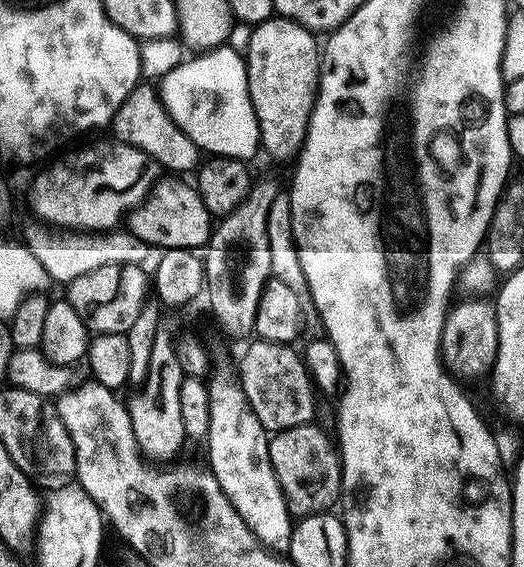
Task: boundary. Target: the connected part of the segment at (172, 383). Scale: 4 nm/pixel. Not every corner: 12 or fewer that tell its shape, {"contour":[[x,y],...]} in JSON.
{"contour":[[161,326],[148,377],[127,401],[139,451],[186,444],[174,336]]}

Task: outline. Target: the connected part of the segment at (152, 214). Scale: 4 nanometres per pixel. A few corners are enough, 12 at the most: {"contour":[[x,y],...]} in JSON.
{"contour":[[157,179],[132,209],[137,238],[156,250],[199,249],[210,213],[183,179]]}

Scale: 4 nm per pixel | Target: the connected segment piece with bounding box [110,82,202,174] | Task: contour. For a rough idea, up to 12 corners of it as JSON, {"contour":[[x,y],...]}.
{"contour":[[137,84],[112,117],[120,144],[161,169],[191,173],[202,156],[157,89]]}

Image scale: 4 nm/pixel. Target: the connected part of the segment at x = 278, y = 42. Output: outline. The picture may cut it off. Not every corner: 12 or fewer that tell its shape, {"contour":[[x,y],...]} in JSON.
{"contour":[[260,20],[248,93],[263,151],[304,147],[322,48],[292,20]]}

